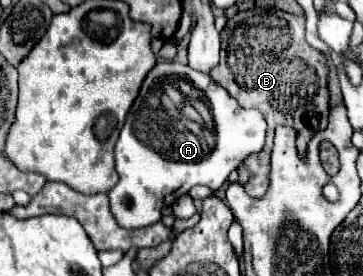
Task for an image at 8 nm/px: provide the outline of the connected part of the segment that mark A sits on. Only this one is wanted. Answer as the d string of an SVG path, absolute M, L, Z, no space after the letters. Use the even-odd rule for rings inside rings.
M159 60L159 62L155 64L155 68L145 76L145 80L143 80L143 84L141 84L141 90L139 90L139 96L135 98L135 102L133 102L129 114L127 114L125 126L123 126L123 130L121 130L121 134L119 134L119 140L117 140L117 144L115 144L115 170L117 170L117 174L119 174L119 182L117 182L117 186L109 192L111 212L115 214L115 220L117 220L123 228L143 228L143 226L151 226L151 224L155 224L155 222L161 220L161 210L163 210L165 206L173 204L181 194L187 194L193 186L205 184L205 186L211 186L211 188L217 190L217 188L227 180L227 176L229 176L245 158L249 158L251 154L259 154L259 152L263 150L263 146L265 146L265 128L267 128L267 122L265 122L265 118L263 118L263 114L261 114L259 110L245 110L245 108L241 108L241 106L235 102L235 98L233 98L223 86L219 86L211 76L207 76L207 74L203 74L203 72L197 72L197 70L193 70L189 64L181 64L181 62L177 62L177 60L171 60L171 62ZM173 80L183 80L185 84L177 86L177 84L173 84ZM173 88L177 88L177 90L181 92L183 104L177 104L175 100L171 100L171 98L173 98L173 94L171 94ZM183 106L195 108L197 114L201 116L201 124L195 122L195 120L191 120L191 118L183 112Z

